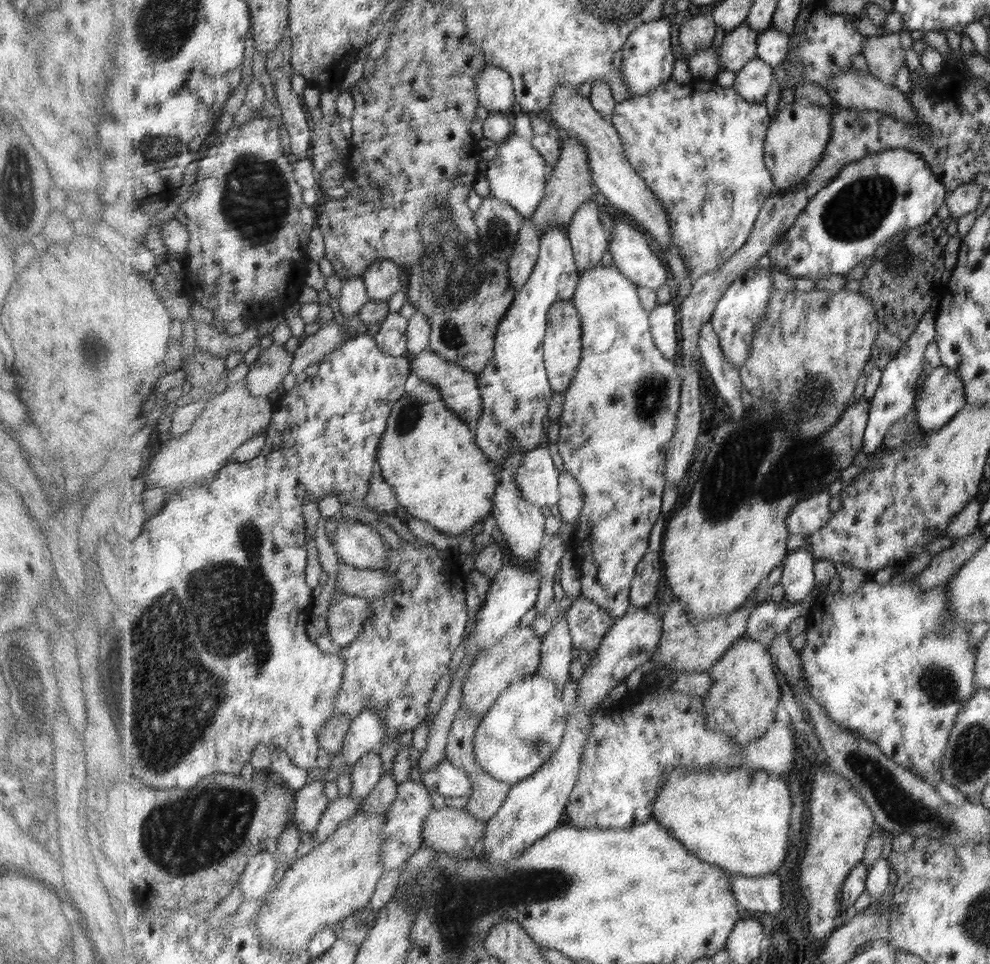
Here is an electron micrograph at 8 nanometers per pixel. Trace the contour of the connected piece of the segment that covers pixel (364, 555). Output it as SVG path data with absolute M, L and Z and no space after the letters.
M368 521L340 523L337 535L333 539L328 537L339 563L373 570L387 566L389 544Z

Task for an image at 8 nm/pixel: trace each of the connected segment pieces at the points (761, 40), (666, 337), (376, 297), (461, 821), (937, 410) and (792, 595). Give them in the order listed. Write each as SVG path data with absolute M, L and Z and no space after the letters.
M770 27L757 38L758 58L771 66L783 65L791 51L791 35L777 27Z
M668 302L659 304L650 311L651 332L655 344L667 358L673 360L679 354L679 338L677 338L677 307Z
M384 260L372 264L362 276L373 301L389 301L402 288L402 266Z
M445 807L431 810L423 830L423 844L438 853L457 853L473 848L486 832L485 821L479 821L469 809Z
M943 364L929 371L921 388L915 410L916 419L925 432L950 425L968 404L963 379Z
M805 548L786 556L779 582L785 589L787 600L792 604L803 602L815 592L815 562L817 558L814 553Z

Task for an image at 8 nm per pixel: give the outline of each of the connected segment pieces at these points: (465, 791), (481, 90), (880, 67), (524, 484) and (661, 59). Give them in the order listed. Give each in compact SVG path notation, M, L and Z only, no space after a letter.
M445 758L435 769L423 771L423 782L430 790L446 798L469 797L473 795L473 784L466 770L457 768Z
M488 65L477 78L479 104L489 112L508 113L517 102L511 73L502 67Z
M899 33L867 34L867 44L862 52L871 73L883 83L895 85L895 72L900 66L905 65L905 52Z
M548 446L526 452L523 466L517 470L517 483L523 497L541 506L558 506L561 500L559 468L555 466Z
M667 19L645 23L631 33L629 40L622 48L622 66L619 70L625 74L623 80L629 86L631 97L649 94L657 90L663 82L672 79L677 56L673 54L671 29L671 22Z

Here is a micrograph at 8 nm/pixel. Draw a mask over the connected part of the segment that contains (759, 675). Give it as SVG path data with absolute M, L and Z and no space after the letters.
M750 636L734 642L709 672L714 681L709 694L703 697L707 727L717 733L729 733L739 747L745 747L751 741L763 737L776 722L775 711L781 704L783 694L775 666L770 649L761 642Z

